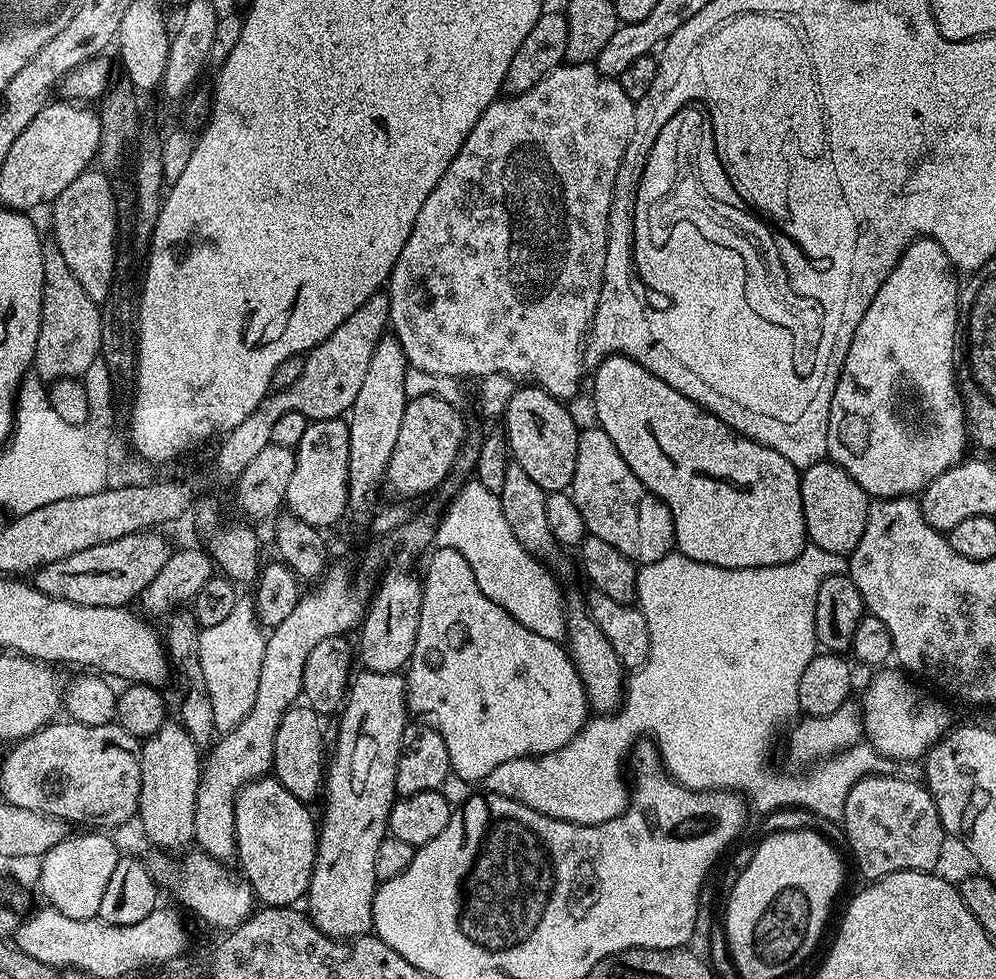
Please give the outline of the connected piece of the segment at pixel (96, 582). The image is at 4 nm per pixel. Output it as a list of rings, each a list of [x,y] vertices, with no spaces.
[[[156,530],[126,534],[126,538],[102,542],[102,546],[78,550],[78,554],[70,554],[70,558],[58,558],[58,562],[50,562],[38,569],[34,587],[51,600],[65,600],[78,606],[122,608],[131,605],[146,586],[158,578],[158,570],[166,566],[170,547],[167,538],[160,534]]]

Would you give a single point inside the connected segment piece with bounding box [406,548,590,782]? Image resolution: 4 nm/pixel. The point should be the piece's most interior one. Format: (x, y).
(495, 691)

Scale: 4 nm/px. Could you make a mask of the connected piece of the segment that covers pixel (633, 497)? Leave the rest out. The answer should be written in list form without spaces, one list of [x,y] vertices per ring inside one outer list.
[[[599,426],[580,431],[578,457],[569,496],[582,514],[587,533],[601,538],[638,566],[656,562],[673,551],[673,515],[661,500],[644,487],[627,466],[610,436]]]

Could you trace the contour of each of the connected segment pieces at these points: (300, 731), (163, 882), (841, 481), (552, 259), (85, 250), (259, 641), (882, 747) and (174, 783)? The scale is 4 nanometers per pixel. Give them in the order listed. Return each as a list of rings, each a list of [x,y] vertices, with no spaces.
[[[297,702],[282,714],[282,722],[278,722],[278,734],[274,734],[274,758],[272,759],[272,772],[275,779],[280,781],[294,798],[305,802],[312,802],[316,795],[321,795],[322,783],[326,778],[326,748],[324,752],[324,724],[325,721],[303,702]]]
[[[188,850],[183,853],[184,864],[171,860],[171,855],[156,854],[150,860],[150,871],[161,889],[169,888],[196,916],[201,916],[216,928],[231,930],[247,920],[254,911],[254,893],[247,880],[228,869],[208,852]]]
[[[826,459],[800,472],[800,493],[802,494],[802,514],[807,539],[830,554],[851,557],[852,552],[862,542],[862,530],[866,530],[866,518],[870,497],[867,492],[831,460]]]
[[[565,63],[563,66],[555,68],[546,78],[542,78],[542,82],[538,82],[529,92],[523,92],[521,96],[497,98],[495,102],[484,111],[482,118],[478,118],[474,130],[470,130],[470,134],[466,138],[462,150],[458,150],[454,162],[450,162],[446,174],[442,174],[438,186],[434,186],[434,190],[430,190],[430,198],[426,198],[426,202],[422,202],[422,210],[418,210],[418,218],[414,222],[414,230],[410,234],[410,238],[406,238],[406,246],[402,250],[402,254],[398,258],[398,262],[394,266],[391,276],[389,276],[386,281],[386,291],[388,294],[388,301],[390,302],[390,314],[388,315],[390,328],[397,342],[402,346],[402,350],[406,354],[406,358],[411,367],[422,370],[426,374],[434,374],[435,376],[455,376],[457,378],[465,378],[464,376],[483,378],[494,374],[506,374],[520,382],[535,382],[539,387],[545,388],[555,400],[569,402],[568,400],[575,398],[576,391],[580,388],[580,375],[585,375],[586,372],[584,367],[584,341],[587,337],[589,328],[592,327],[594,310],[598,306],[598,294],[602,290],[602,270],[606,266],[606,254],[608,253],[610,198],[614,198],[614,182],[618,178],[618,166],[622,166],[622,154],[626,154],[626,146],[630,146],[630,134],[634,134],[635,121],[636,101],[630,98],[630,94],[626,94],[626,90],[622,90],[619,79],[604,76],[597,70],[595,63]]]
[[[101,170],[84,172],[50,205],[52,211],[51,235],[56,241],[62,258],[70,265],[74,278],[82,285],[82,290],[92,300],[101,302],[110,291],[114,278],[117,250],[117,227],[114,194],[111,193],[107,174]]]
[[[239,593],[225,620],[215,626],[201,628],[198,638],[198,660],[201,663],[208,700],[214,711],[214,722],[219,733],[231,732],[242,718],[253,709],[261,678],[265,654],[265,633],[257,622],[255,597]]]
[[[881,667],[873,676],[876,677],[868,684],[864,705],[862,732],[867,743],[891,760],[919,761],[953,727],[954,721],[947,706],[935,700],[930,693],[915,688],[911,684],[913,681],[895,667]]]
[[[166,722],[153,736],[141,743],[142,778],[138,821],[144,827],[145,838],[150,843],[157,844],[160,847],[157,849],[184,850],[193,843],[194,810],[202,771],[202,756],[198,752],[198,746],[178,722]]]

